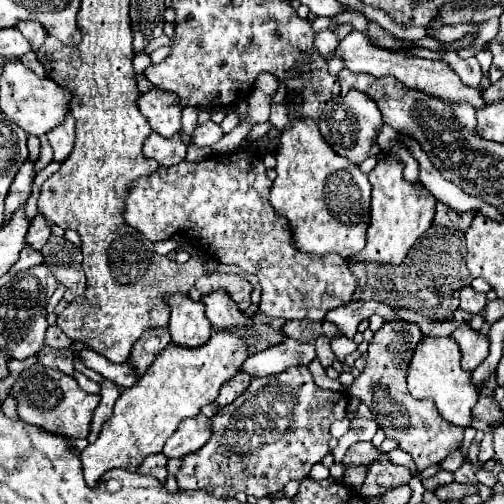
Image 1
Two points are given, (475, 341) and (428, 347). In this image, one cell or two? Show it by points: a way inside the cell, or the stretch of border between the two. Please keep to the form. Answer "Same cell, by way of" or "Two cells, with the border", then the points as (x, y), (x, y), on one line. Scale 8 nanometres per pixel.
Two cells, with the border (451, 336), (456, 340), (456, 343), (459, 345), (459, 350), (461, 351), (460, 365), (467, 372), (471, 373)

